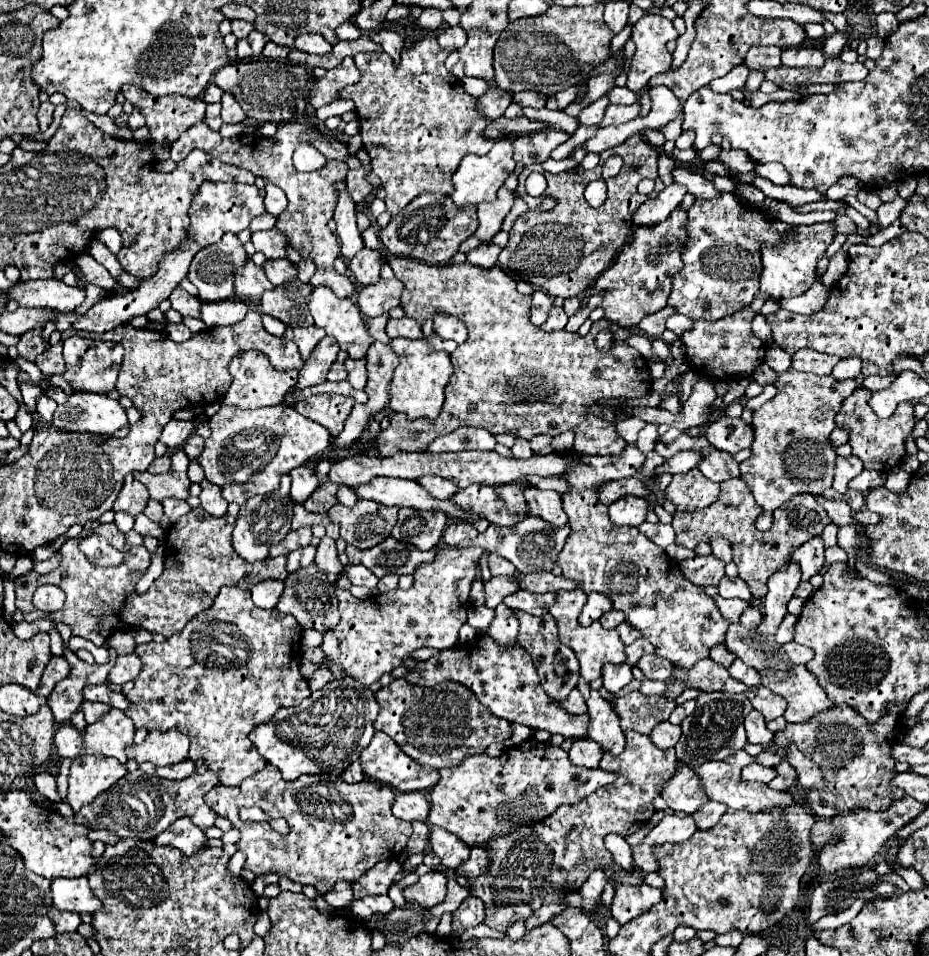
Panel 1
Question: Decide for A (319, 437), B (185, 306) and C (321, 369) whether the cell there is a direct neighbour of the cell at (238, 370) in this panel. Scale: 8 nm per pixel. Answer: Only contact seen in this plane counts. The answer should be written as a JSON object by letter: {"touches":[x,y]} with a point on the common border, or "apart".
{"A":{"touches":[249,408]},"B":"apart","C":{"touches":[295,382]}}

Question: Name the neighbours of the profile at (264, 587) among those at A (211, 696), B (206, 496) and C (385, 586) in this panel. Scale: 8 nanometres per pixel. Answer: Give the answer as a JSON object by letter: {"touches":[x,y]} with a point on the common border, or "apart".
{"A":{"touches":[257,605]},"B":"apart","C":"apart"}

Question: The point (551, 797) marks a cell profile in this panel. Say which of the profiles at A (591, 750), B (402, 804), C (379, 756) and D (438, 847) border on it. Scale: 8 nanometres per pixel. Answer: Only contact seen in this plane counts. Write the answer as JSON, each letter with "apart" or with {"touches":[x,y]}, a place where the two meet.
{"A":{"touches":[580,765]},"B":{"touches":[429,807]},"C":{"touches":[436,783]},"D":{"touches":[452,834]}}

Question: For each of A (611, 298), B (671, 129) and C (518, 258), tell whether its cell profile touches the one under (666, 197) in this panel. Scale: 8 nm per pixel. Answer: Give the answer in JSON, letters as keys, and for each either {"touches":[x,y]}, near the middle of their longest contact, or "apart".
{"A":{"touches":[658,221]},"B":"apart","C":{"touches":[635,211]}}

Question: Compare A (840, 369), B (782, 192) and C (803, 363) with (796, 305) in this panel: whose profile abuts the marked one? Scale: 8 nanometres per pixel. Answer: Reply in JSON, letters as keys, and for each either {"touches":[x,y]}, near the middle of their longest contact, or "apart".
{"A":"apart","B":"apart","C":"apart"}

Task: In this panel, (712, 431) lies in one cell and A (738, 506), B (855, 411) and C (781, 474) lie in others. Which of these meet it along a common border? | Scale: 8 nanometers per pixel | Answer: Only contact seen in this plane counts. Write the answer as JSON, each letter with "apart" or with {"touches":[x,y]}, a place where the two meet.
{"A":"apart","B":"apart","C":{"touches":[753,433]}}

